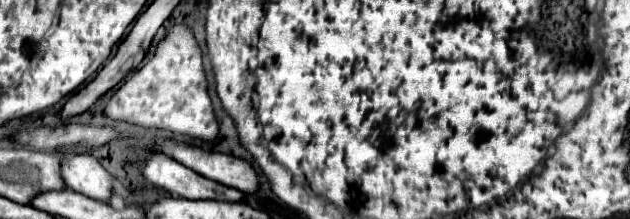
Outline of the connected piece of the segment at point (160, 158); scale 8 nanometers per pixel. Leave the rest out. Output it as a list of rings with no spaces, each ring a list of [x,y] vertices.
[[[155,154],[149,160],[141,162],[139,168],[143,170],[145,178],[171,192],[177,194],[181,198],[187,200],[225,200],[225,202],[243,202],[245,194],[223,186],[219,182],[213,182],[189,168],[185,168],[183,164],[179,164],[177,160],[165,156],[165,154]]]

